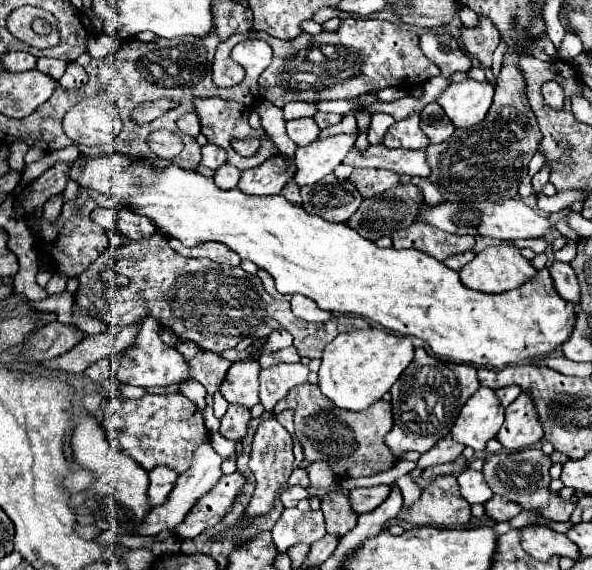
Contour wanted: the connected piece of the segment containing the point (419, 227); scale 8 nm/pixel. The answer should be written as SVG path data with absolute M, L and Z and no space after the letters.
M420 219L414 221L410 227L392 233L392 241L396 249L420 249L436 257L438 261L444 261L450 255L474 249L474 243L476 243L474 237L444 233Z

